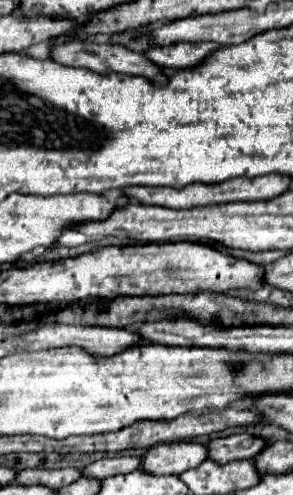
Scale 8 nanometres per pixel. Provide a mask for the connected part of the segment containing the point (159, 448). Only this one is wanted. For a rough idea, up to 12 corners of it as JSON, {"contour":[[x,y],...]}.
{"contour":[[197,441],[155,445],[141,469],[181,475],[207,459]]}

